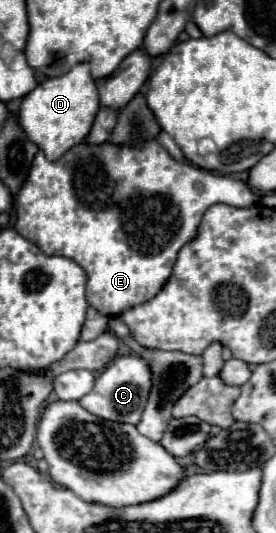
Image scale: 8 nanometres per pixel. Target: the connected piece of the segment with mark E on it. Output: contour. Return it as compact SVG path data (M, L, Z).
M156 139L144 141L142 147L114 145L114 143L108 143L108 141L100 143L100 145L88 145L86 141L82 141L82 143L74 145L70 151L66 151L58 161L48 161L42 151L36 153L36 157L32 161L32 167L30 167L30 173L28 173L26 181L22 183L18 195L16 195L16 229L18 229L18 233L22 233L22 237L26 237L34 245L38 245L38 249L42 249L42 253L62 255L62 257L68 257L68 259L76 261L78 265L82 265L82 269L88 275L88 283L86 283L86 301L88 301L88 305L98 309L102 315L114 317L114 315L118 315L118 313L122 313L122 311L126 311L126 309L130 309L134 305L146 303L148 299L152 299L164 287L164 283L168 281L168 277L170 277L170 273L174 269L178 251L182 249L182 245L186 245L188 241L192 241L196 237L198 223L200 223L202 215L206 213L206 209L210 205L226 203L226 205L232 205L232 207L250 207L258 199L260 197L244 181L204 171L204 169L200 169L200 167L196 167L192 163L176 161L174 157L170 157L170 153Z

